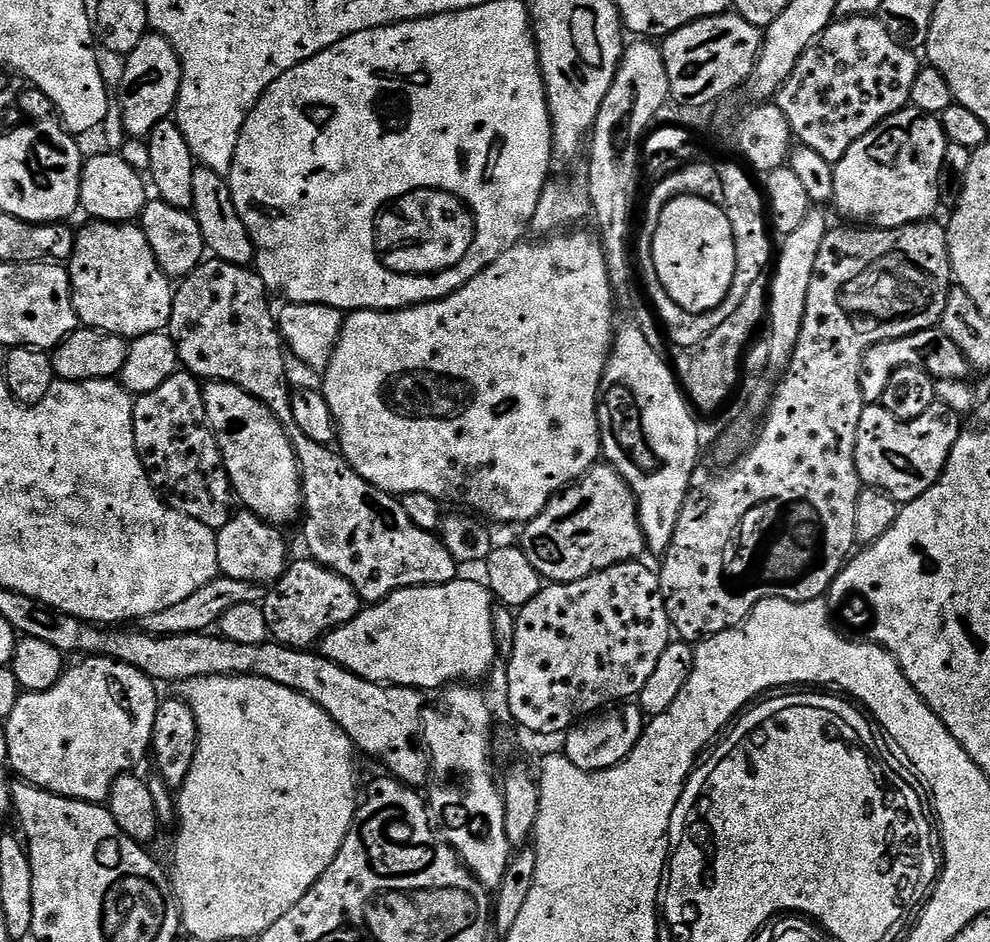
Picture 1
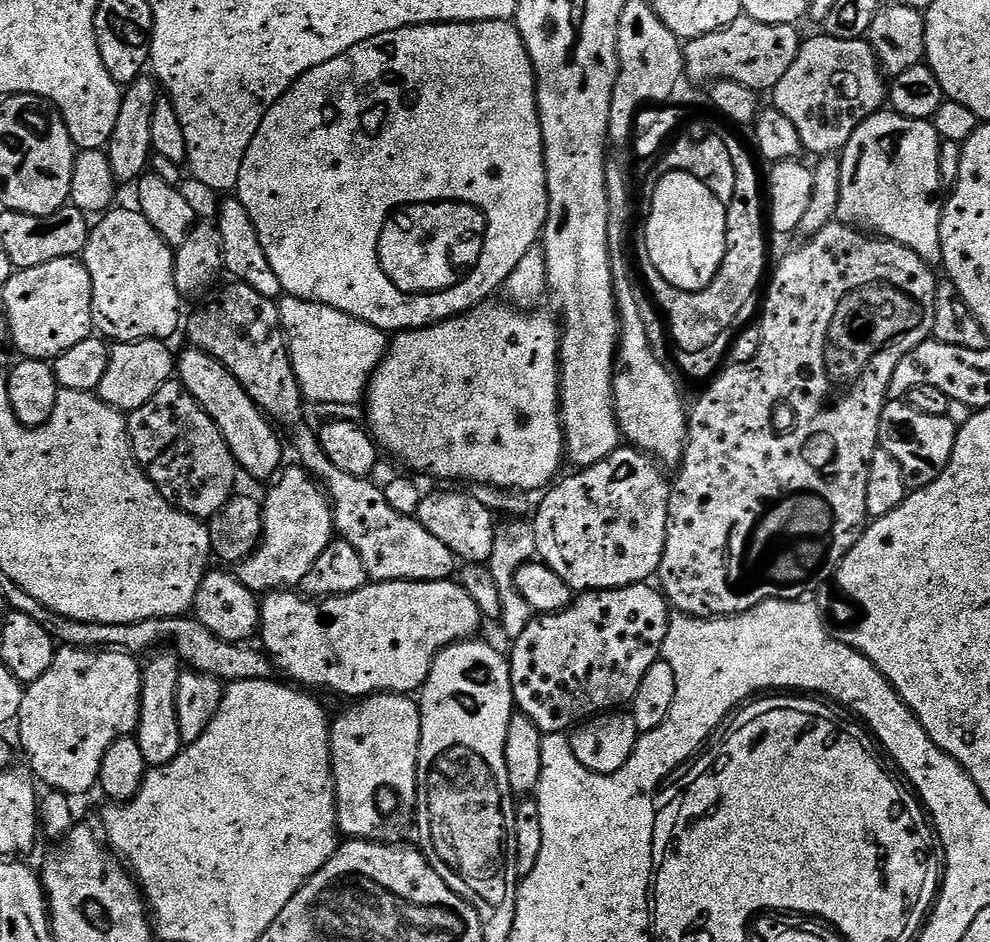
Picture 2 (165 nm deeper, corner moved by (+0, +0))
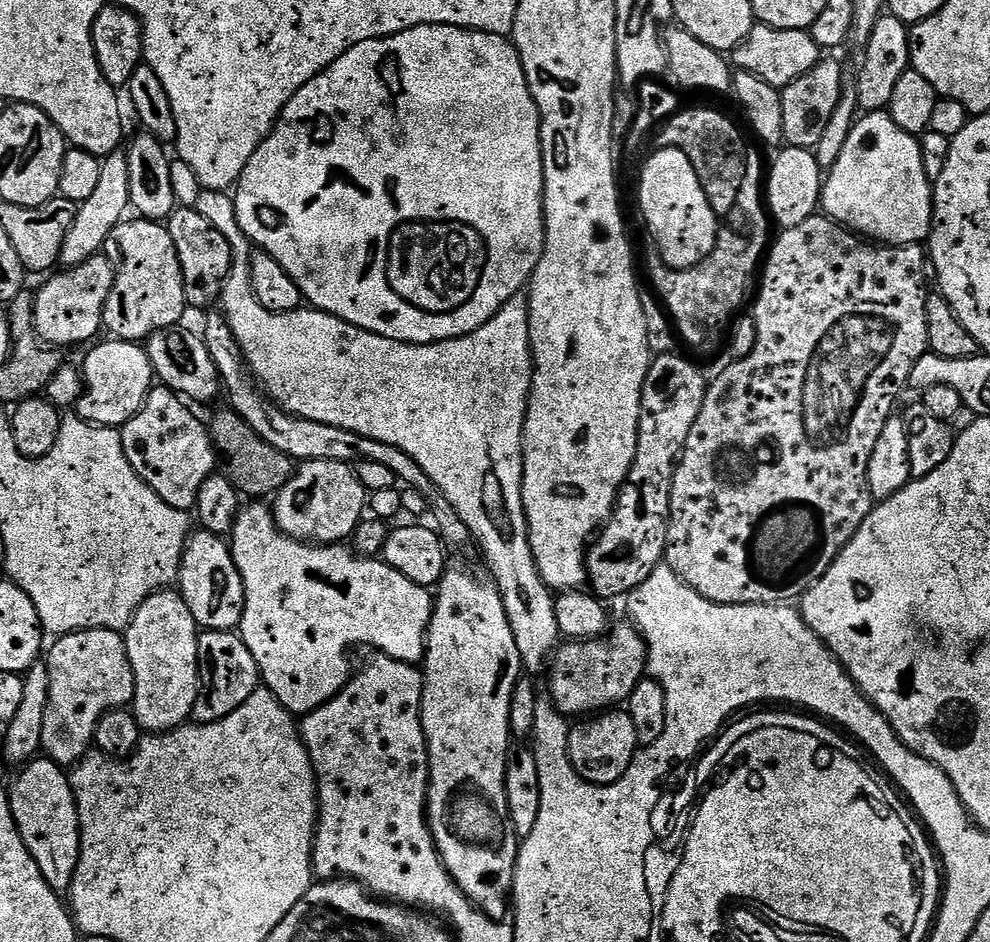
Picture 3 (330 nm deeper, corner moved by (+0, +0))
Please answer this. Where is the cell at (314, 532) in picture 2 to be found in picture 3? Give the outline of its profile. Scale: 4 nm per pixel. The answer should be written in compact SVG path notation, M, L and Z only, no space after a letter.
M306 460L274 497L271 505L276 525L290 538L303 540L313 546L338 544L355 533L365 519L370 493L362 486L355 467L342 461Z

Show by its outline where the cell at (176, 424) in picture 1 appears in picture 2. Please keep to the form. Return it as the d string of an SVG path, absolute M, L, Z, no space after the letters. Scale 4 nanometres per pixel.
M179 379L165 382L146 406L127 417L127 422L134 458L166 502L205 522L228 505L237 491L237 462L216 423Z

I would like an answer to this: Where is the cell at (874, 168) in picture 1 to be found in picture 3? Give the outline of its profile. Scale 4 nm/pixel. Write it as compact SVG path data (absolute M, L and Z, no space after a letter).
M887 111L861 115L822 184L820 204L829 220L884 246L923 245L932 235L933 181L922 166L917 137L896 125Z

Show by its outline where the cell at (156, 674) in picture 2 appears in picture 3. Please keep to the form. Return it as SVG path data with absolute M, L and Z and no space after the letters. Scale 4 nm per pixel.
M172 588L153 592L132 616L124 637L135 678L135 698L130 710L141 731L172 731L191 717L200 688L199 633L199 625L185 600Z

